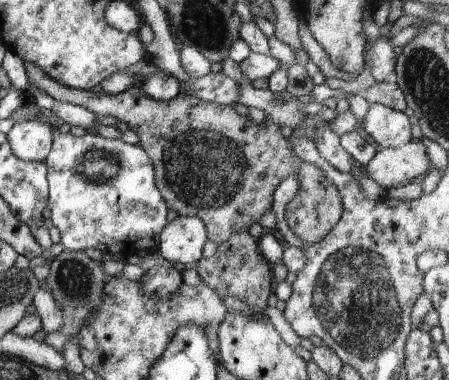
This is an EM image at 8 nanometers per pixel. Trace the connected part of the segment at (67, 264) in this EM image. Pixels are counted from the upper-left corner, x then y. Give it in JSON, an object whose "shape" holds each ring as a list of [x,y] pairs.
{"shape":[[[67,249],[54,258],[50,264],[50,274],[46,279],[48,289],[63,311],[63,325],[57,332],[46,333],[43,339],[53,350],[62,353],[66,344],[79,337],[80,330],[88,323],[88,320],[97,312],[100,302],[104,297],[106,274],[100,259],[88,257],[84,251],[69,252]]]}

